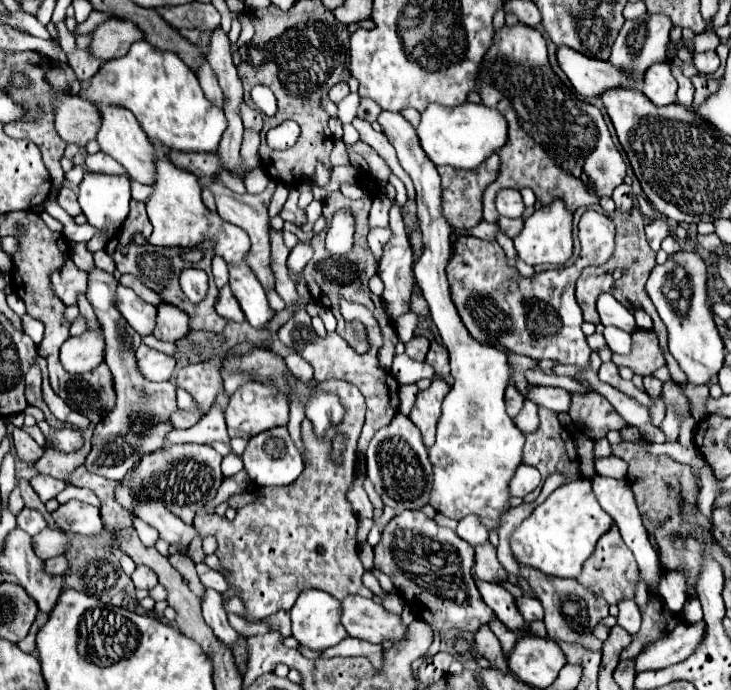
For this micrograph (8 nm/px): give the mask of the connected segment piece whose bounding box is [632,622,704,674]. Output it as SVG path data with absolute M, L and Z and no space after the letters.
M704 622L676 626L674 632L658 638L648 648L644 648L636 658L632 658L634 674L646 670L660 670L686 660L698 646L698 640L702 640L702 634Z

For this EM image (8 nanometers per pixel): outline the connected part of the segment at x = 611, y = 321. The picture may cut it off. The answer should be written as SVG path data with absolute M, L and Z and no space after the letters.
M602 294L597 301L597 311L600 314L600 322L604 326L616 326L624 332L634 332L636 330L636 322L634 316L628 308L624 308L616 298L612 298L610 294Z

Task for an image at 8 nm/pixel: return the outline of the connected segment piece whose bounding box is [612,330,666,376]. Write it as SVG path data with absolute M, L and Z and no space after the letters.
M646 330L634 332L632 334L632 352L628 356L612 354L612 362L616 366L628 366L634 374L640 374L640 376L652 374L656 368L666 364L660 348L656 346L656 342L654 340L648 342Z

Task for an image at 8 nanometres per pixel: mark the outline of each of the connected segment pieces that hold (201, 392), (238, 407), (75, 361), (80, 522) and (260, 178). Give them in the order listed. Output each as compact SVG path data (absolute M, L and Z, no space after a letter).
M196 362L178 372L178 386L192 394L200 412L208 412L222 390L222 376L214 370L214 362Z
M246 382L232 394L224 414L228 436L250 440L274 426L286 426L288 402L286 398L278 398L274 390L266 390L256 382Z
M84 332L82 336L68 338L60 348L60 362L70 374L84 374L94 370L104 360L104 338L98 332Z
M70 500L62 504L56 512L52 512L52 518L60 530L66 530L72 534L94 536L104 528L100 508L78 500Z
M258 167L246 174L244 184L248 193L259 194L266 189L269 181L270 178L266 172Z

